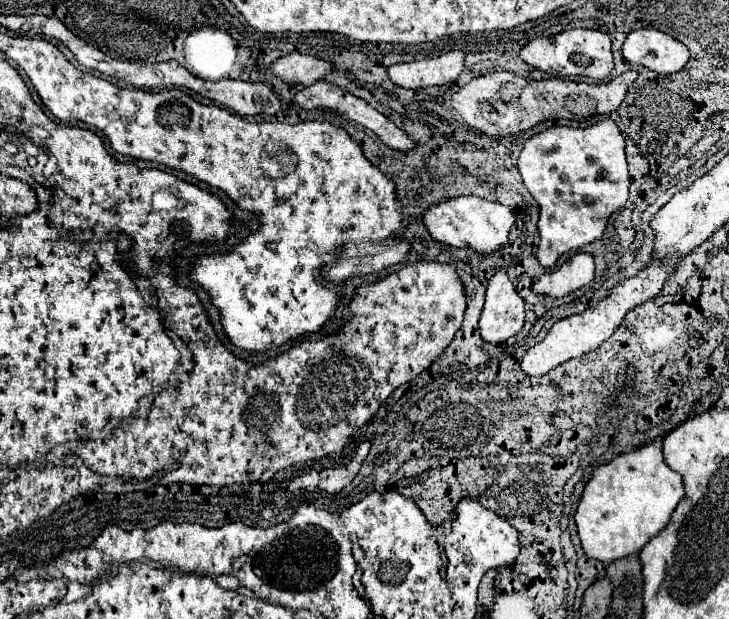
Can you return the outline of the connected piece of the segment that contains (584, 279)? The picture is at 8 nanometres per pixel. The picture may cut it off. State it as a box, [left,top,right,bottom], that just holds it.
[533,252,595,296]

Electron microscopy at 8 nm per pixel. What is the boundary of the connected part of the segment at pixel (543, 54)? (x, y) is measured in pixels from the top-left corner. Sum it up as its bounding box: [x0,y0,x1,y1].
[519,30,613,82]

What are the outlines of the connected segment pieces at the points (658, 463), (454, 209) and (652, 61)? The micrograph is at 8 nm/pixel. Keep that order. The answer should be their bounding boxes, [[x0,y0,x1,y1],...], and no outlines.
[[575,442,683,564],[421,196,515,254],[621,28,689,74]]

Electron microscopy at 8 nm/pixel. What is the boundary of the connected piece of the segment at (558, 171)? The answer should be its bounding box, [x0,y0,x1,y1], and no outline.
[519,120,629,266]

